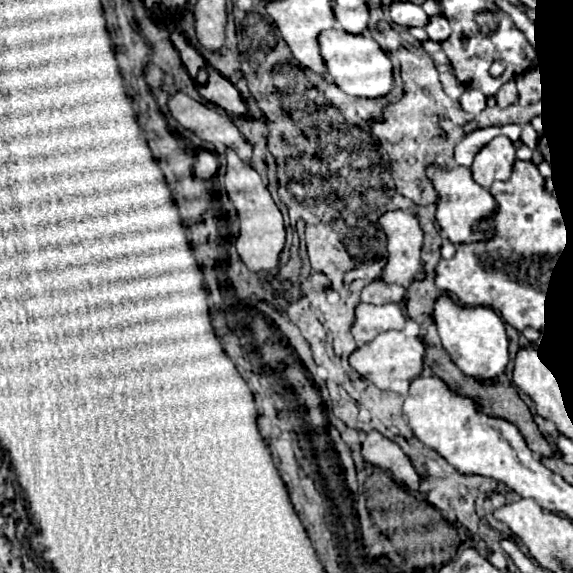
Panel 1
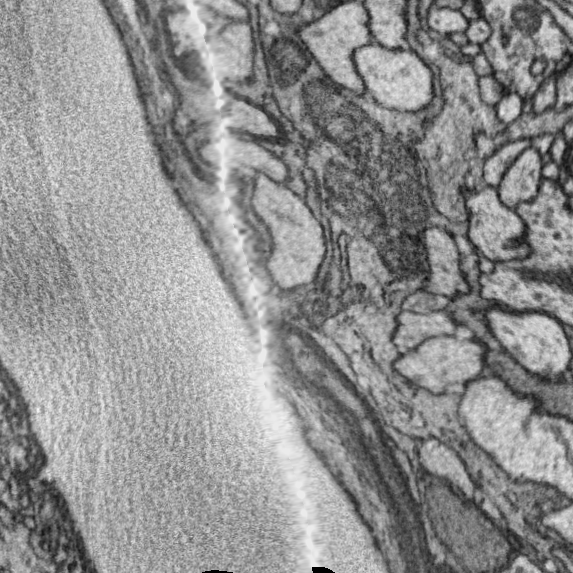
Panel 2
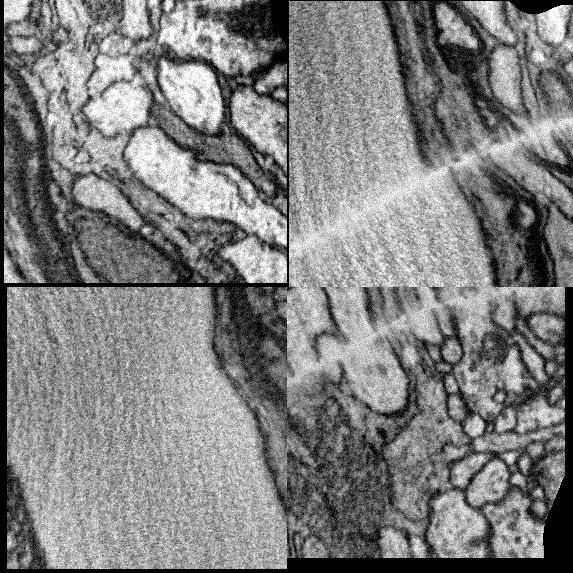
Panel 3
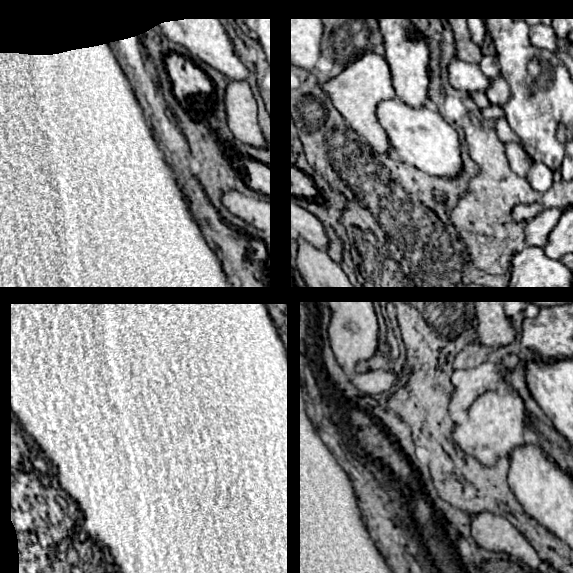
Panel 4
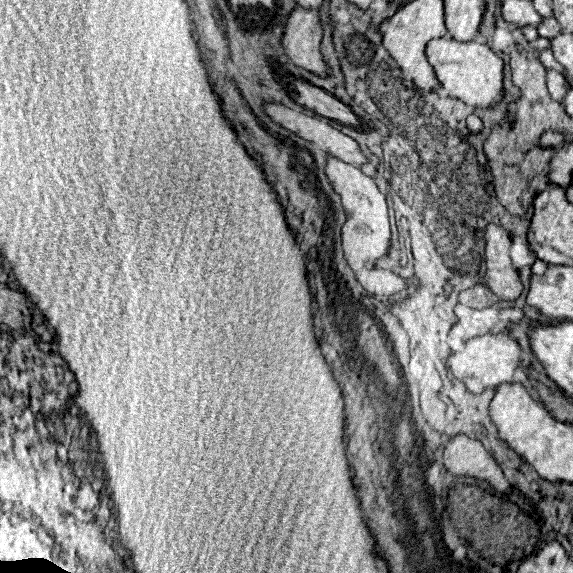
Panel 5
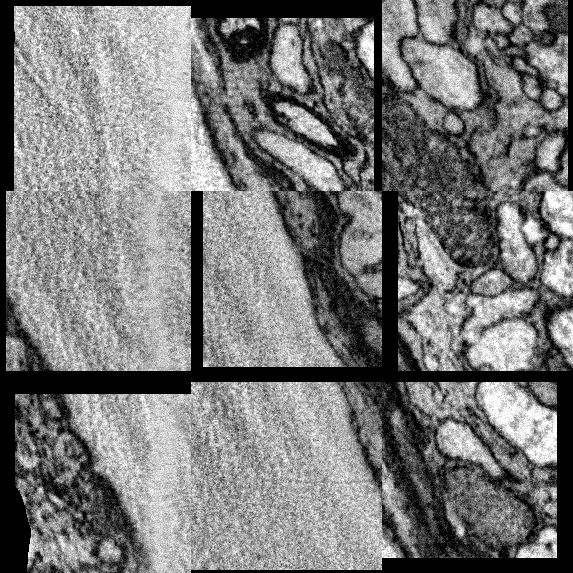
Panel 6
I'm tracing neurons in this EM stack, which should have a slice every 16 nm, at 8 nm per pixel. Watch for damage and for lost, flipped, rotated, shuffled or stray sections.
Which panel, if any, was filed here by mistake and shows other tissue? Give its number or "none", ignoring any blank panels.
none

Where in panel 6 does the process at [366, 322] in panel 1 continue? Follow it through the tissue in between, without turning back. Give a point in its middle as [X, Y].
[487, 311]

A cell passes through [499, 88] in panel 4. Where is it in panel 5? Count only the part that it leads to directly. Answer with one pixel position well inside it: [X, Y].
[551, 28]

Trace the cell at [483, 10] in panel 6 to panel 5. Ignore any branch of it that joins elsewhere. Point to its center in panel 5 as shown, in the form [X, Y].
[522, 13]

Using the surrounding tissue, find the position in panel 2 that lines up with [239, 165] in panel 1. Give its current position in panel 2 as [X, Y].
[270, 185]

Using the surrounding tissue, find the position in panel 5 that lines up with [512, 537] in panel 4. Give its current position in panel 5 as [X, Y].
[481, 460]

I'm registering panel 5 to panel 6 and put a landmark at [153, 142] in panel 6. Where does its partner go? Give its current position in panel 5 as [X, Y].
[137, 95]

